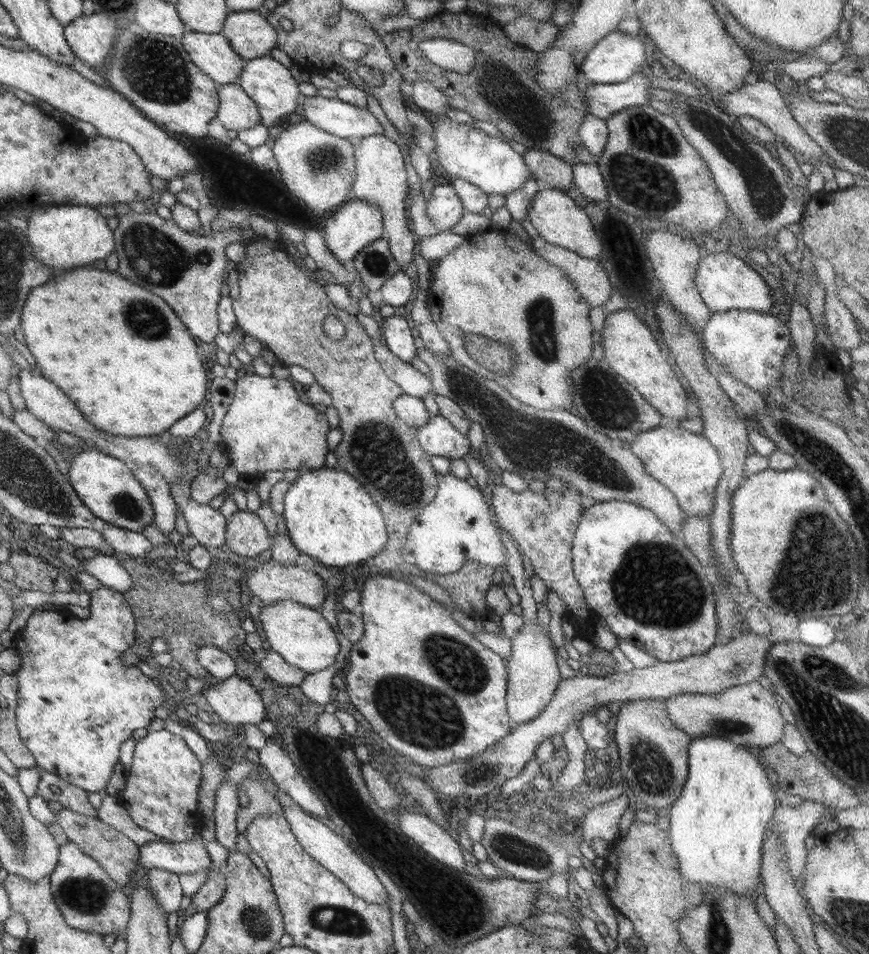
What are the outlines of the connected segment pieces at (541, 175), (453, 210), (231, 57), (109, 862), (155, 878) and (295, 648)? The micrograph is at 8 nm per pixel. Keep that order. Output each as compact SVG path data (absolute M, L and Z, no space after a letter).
M526 148L523 157L534 179L544 180L565 192L572 186L573 167L561 158L540 148Z
M438 185L428 199L426 212L436 230L450 231L464 216L466 208L462 204L453 185Z
M186 32L180 37L192 62L213 82L220 85L240 85L245 60L236 54L228 39L218 34Z
M52 806L56 822L60 824L62 830L67 834L69 842L74 843L84 851L84 854L93 858L106 872L108 876L118 884L121 888L128 888L128 880L130 880L130 872L136 868L136 862L140 858L139 846L130 841L126 835L118 831L114 827L102 822L97 817L86 816L72 812L72 810L64 809L58 806Z
M149 868L146 880L154 894L154 901L166 914L166 918L173 912L181 913L180 906L184 893L178 874L164 869Z
M280 601L265 605L259 618L266 642L269 642L271 648L288 664L313 673L332 666L339 658L340 643L334 629L322 616L321 610L311 609L296 601Z

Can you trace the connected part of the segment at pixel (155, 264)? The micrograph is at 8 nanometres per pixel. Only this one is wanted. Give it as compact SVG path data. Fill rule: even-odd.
M155 212L117 216L119 223L113 234L119 258L118 272L166 301L194 338L214 342L220 334L217 312L221 283L225 282L224 272L227 270L226 247L232 243L248 244L256 239L255 233L250 228L246 230L245 226L238 233L224 230L200 236L181 230L172 219L161 218Z

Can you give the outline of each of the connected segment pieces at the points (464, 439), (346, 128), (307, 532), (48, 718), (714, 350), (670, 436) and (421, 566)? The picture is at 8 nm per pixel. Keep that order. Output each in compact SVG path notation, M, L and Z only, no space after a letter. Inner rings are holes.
M440 415L432 417L428 424L417 429L417 438L420 447L430 456L456 460L464 458L472 450L469 438Z
M318 94L307 97L303 109L306 120L336 137L357 141L370 135L384 134L384 128L367 108L361 109Z
M322 467L303 471L285 495L282 515L295 547L330 569L338 570L374 559L388 542L380 508L356 478L338 469Z
M102 586L100 589L96 589L90 593L90 606L88 606L90 615L88 618L80 619L65 610L36 610L27 620L26 628L19 632L16 637L15 648L23 649L25 652L23 656L20 655L22 664L16 673L19 691L17 696L17 709L14 712L16 714L19 737L36 759L36 764L40 769L60 776L60 778L72 783L74 786L84 789L87 793L97 793L102 788L106 788L115 764L118 764L120 760L118 751L120 750L121 742L128 740L134 730L146 728L152 722L152 719L155 718L156 709L160 706L168 705L174 697L165 686L144 675L138 667L127 666L122 661L124 651L134 645L134 637L136 634L134 632L134 626L136 626L134 614L132 614L132 610L130 610L130 606L126 602L127 599L124 598L123 593Z
M729 310L726 312L719 312L719 313L711 313L711 317L708 319L708 322L706 323L706 326L704 326L703 332L703 346L705 348L705 351L708 351L732 377L736 377L738 381L742 381L742 383L748 385L748 387L752 387L756 393L760 393L760 395L766 397L766 400L768 402L772 402L768 398L769 394L769 388L770 386L780 386L779 385L779 379L782 375L782 365L784 357L787 356L787 354L790 352L790 340L791 340L791 332L788 328L788 324L784 324L784 320L777 319L776 317L770 315L769 313L758 313L754 311L748 311L748 310Z
M680 427L656 429L638 434L629 444L631 452L644 464L646 471L674 494L684 516L710 516L715 505L715 491L723 473L718 452L702 435Z
M450 474L440 476L438 484L435 500L409 522L410 531L408 531L406 543L402 545L402 556L404 556L403 560L406 564L422 573L437 576L452 575L454 572L460 571L466 562L493 568L505 567L504 542L502 542L496 526L492 523L490 504L484 501L482 492L477 487L470 486L466 479L458 479Z

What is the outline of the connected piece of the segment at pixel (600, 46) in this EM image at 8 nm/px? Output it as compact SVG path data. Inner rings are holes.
M616 31L600 39L596 46L587 52L586 58L577 66L577 70L592 83L619 84L644 70L643 65L646 66L649 57L640 36L630 36Z

